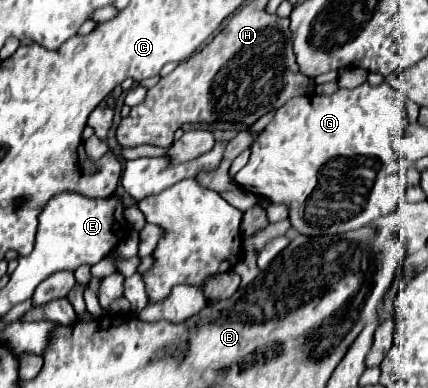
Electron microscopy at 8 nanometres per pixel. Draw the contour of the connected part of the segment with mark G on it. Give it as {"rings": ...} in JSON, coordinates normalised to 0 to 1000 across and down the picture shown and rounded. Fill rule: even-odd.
{"rings":[[[846,216],[827,232],[813,232],[813,227],[794,227],[790,237],[771,242],[771,247],[743,247],[743,242],[724,242],[724,247],[692,247],[682,253],[678,263],[668,263],[659,278],[650,278],[640,309],[612,335],[603,366],[589,376],[589,397],[584,397],[584,412],[579,423],[547,454],[547,464],[579,495],[589,500],[603,500],[603,505],[617,505],[617,510],[631,510],[640,526],[668,526],[678,536],[678,577],[682,588],[692,588],[701,603],[715,603],[715,608],[752,608],[752,603],[799,603],[799,598],[813,598],[813,593],[832,593],[832,588],[846,588],[855,577],[864,577],[869,567],[897,557],[897,552],[911,552],[925,541],[930,531],[930,515],[935,515],[935,479],[930,479],[930,464],[935,464],[935,448],[944,443],[944,412],[935,423],[935,407],[939,392],[930,392],[930,376],[935,376],[935,361],[939,361],[939,345],[944,335],[958,325],[953,312],[951,289],[946,281],[949,253],[939,242],[930,242],[921,227],[911,227],[907,216],[888,216],[888,222],[864,222],[864,216]]]}

